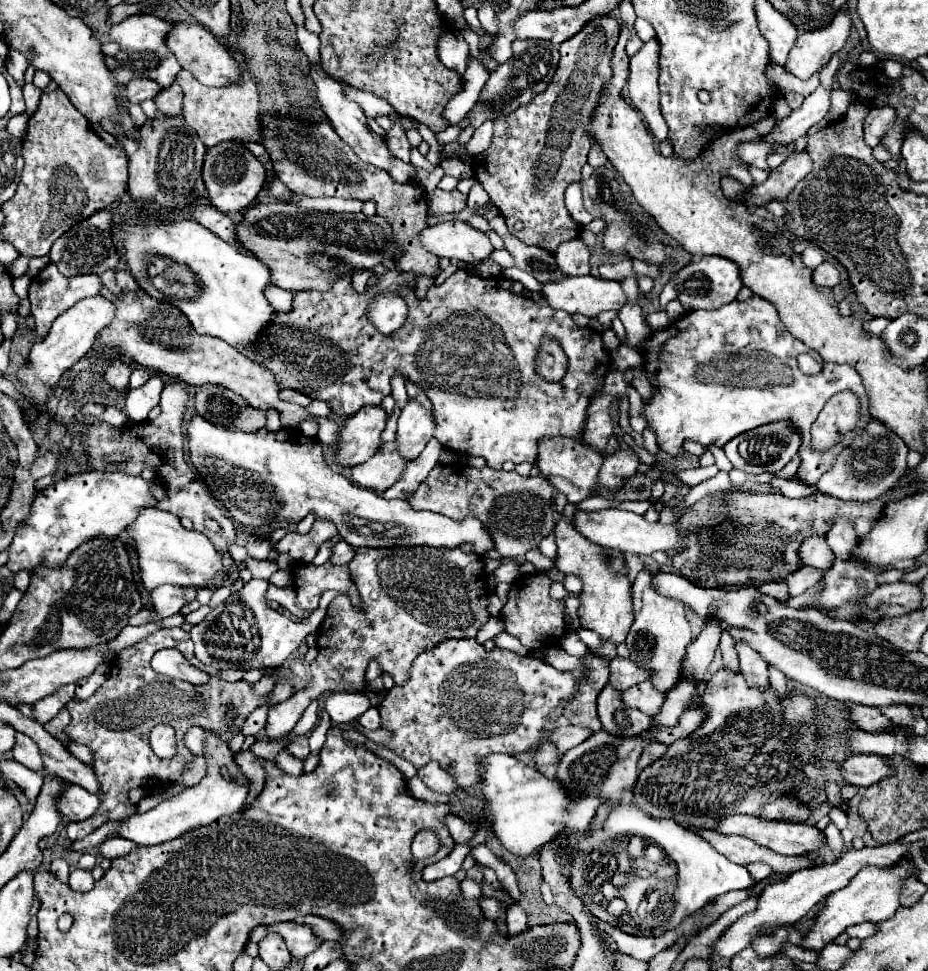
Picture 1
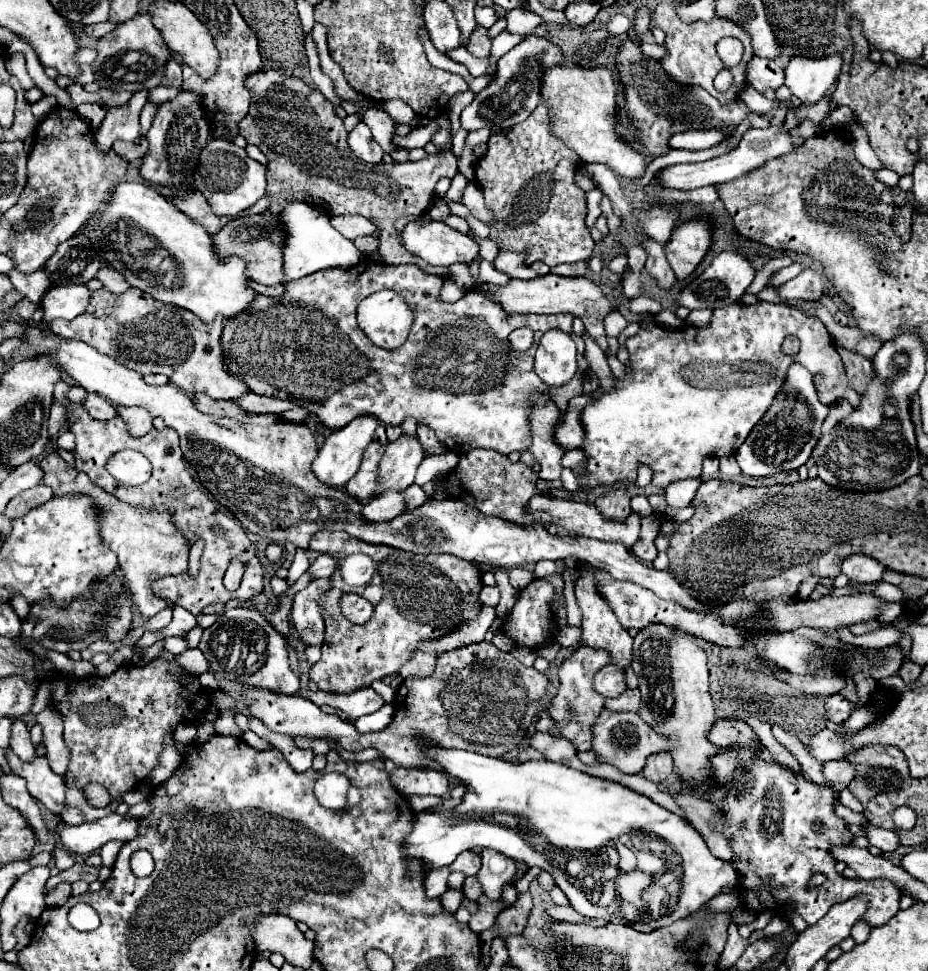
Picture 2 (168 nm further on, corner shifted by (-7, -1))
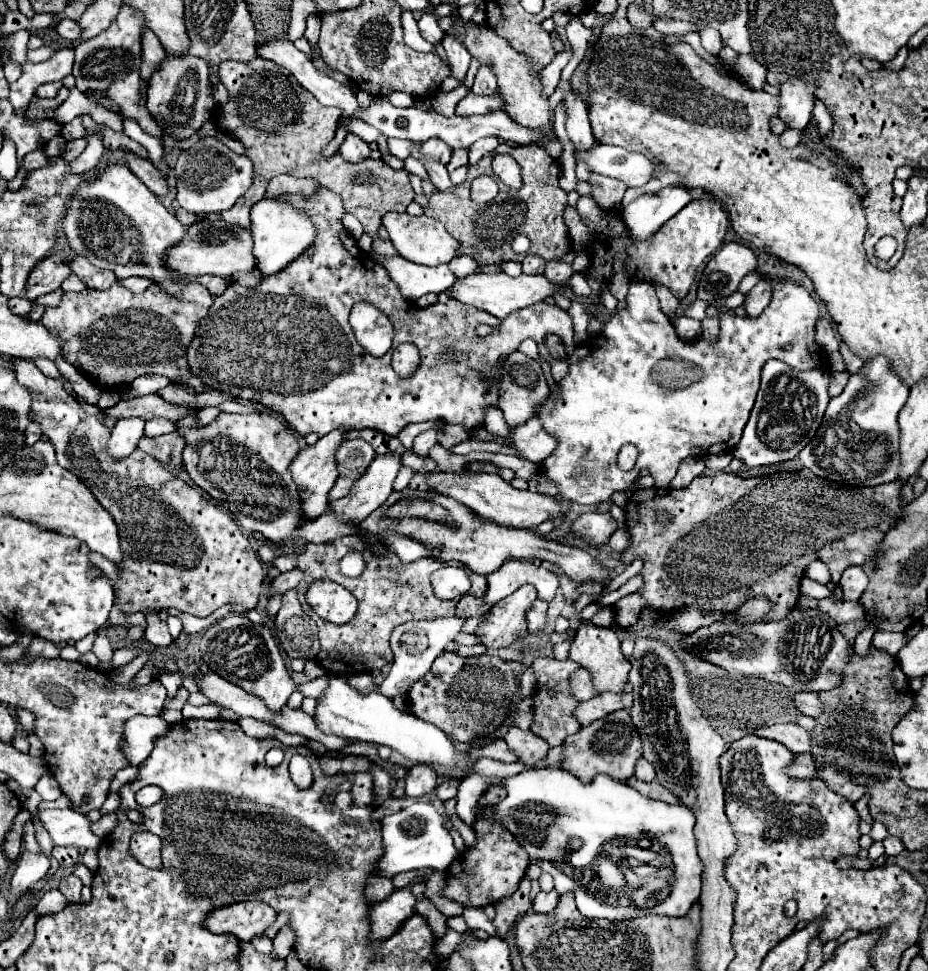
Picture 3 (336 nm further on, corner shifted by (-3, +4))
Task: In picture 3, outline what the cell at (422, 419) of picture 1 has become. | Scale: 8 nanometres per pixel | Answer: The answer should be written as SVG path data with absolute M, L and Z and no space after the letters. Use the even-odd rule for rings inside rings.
M376 454L372 464L366 468L366 474L362 474L362 478L354 482L350 494L332 502L328 510L332 510L344 522L362 522L386 502L386 498L394 490L392 484L400 468L402 458L398 454Z

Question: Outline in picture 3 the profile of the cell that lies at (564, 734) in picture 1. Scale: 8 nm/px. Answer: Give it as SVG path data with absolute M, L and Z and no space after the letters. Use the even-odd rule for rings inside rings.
M516 726L508 730L504 740L508 742L510 750L514 750L526 766L538 766L550 750L548 742L544 742L542 738L536 738L532 730L520 730Z

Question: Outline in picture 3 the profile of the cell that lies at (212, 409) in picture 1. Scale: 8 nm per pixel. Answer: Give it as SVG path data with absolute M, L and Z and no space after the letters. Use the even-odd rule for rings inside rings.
M170 384L162 390L158 390L158 396L162 396L166 402L176 404L176 406L194 406L196 404L196 394L188 392L184 386Z

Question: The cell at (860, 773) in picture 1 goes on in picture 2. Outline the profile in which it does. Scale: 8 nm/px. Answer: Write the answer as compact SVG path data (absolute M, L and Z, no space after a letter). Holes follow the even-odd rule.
M840 759L840 761L826 761L826 763L822 765L822 775L824 775L828 781L832 781L834 785L840 787L840 783L842 783L842 785L848 785L848 783L852 781L852 777L854 777L854 767L852 767L850 763L844 763L844 759Z

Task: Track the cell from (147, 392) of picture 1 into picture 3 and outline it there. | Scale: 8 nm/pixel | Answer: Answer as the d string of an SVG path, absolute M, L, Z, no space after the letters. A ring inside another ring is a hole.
M122 418L112 428L112 436L108 440L108 452L112 458L120 460L128 456L136 446L138 440L144 436L144 420L142 418Z

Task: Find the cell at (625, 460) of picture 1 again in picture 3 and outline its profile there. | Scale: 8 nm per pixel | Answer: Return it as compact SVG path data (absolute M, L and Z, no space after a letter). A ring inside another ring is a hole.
M588 512L582 514L574 524L572 530L576 534L580 534L586 542L590 542L590 546L600 546L606 544L608 538L612 536L612 532L616 532L616 520L612 518L610 512Z

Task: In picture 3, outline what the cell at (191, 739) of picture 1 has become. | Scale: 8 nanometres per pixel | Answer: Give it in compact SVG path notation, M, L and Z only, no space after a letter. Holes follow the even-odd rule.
M134 716L126 722L126 734L124 734L124 750L130 758L130 764L142 764L152 748L154 740L160 736L166 736L170 732L170 726L164 718L148 718L148 716Z

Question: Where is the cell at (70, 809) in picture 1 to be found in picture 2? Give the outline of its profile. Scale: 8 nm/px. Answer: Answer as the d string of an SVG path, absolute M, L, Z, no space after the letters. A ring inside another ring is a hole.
M10 749L6 751L6 759L14 775L26 779L30 795L40 801L48 811L54 811L60 815L64 805L64 791L66 783L64 777L56 775L46 757L38 757L32 761L20 761L18 755L14 755Z

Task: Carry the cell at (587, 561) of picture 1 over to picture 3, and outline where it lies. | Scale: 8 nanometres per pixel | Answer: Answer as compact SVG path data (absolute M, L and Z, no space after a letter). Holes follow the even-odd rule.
M580 622L568 658L592 672L594 688L598 692L622 692L624 684L628 682L630 662L626 660L626 656L620 650L618 632L614 628L610 628L610 626L596 626L592 622Z

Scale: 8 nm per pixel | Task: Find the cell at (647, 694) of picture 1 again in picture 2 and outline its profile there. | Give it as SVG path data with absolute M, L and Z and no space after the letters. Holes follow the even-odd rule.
M626 689L620 697L604 701L604 709L608 711L634 711L636 713L638 707L640 707L638 689Z

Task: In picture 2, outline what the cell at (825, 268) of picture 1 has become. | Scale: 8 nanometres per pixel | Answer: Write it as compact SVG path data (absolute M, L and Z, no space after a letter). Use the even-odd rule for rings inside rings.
M804 269L798 277L780 285L776 293L782 299L806 299L818 301L826 291L826 277L814 269Z

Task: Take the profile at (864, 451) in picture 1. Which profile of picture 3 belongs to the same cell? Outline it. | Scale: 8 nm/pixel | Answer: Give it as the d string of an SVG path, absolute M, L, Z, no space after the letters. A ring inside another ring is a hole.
M882 354L868 360L860 372L852 374L844 392L828 402L824 422L816 436L798 454L804 468L816 476L848 486L878 486L900 474L900 426L898 414L906 404L910 388L900 382L892 360ZM856 422L856 426L854 426Z

